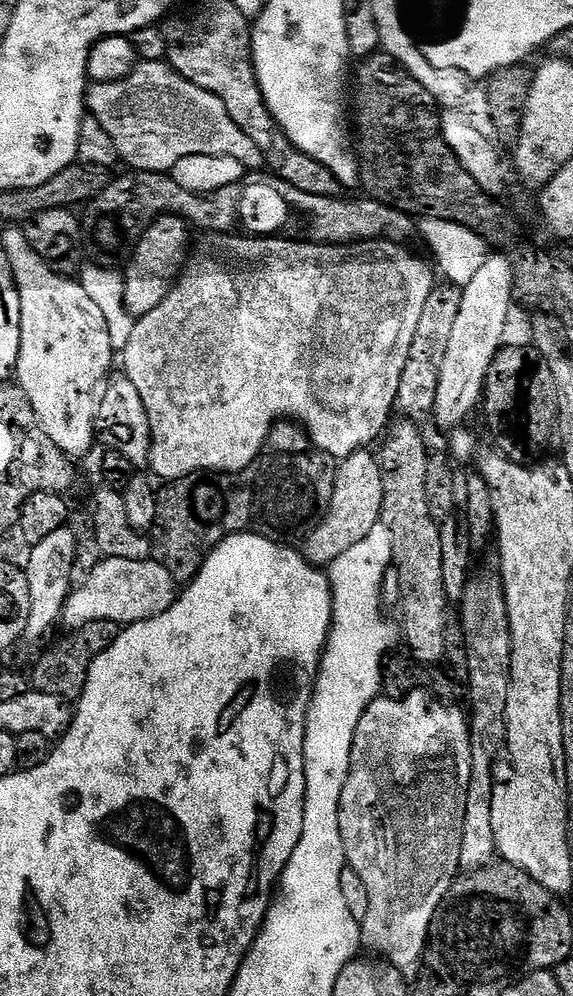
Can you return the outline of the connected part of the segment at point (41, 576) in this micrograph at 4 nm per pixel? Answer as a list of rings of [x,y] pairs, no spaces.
[[[63,527],[48,535],[40,544],[29,549],[29,556],[22,564],[28,598],[23,635],[26,640],[42,637],[56,620],[59,621],[64,603],[71,593],[70,567],[76,556],[76,538],[66,533],[67,529]]]

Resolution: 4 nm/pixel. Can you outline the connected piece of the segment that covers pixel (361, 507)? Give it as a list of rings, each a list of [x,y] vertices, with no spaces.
[[[360,449],[345,457],[335,469],[335,484],[324,514],[301,543],[303,561],[312,566],[329,566],[334,559],[366,538],[372,526],[378,524],[383,500],[381,468],[377,455],[369,449]]]

